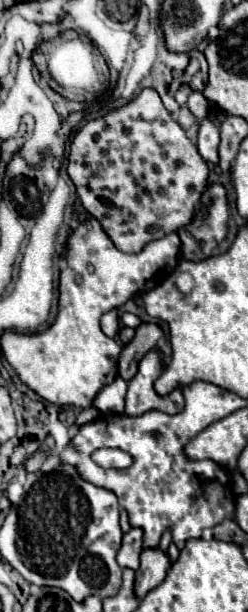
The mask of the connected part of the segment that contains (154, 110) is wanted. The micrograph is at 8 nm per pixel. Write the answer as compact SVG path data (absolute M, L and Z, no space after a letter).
M143 89L143 91L141 91L133 101L129 101L127 105L123 105L123 107L119 107L119 109L115 109L115 111L109 111L107 115L103 115L103 117L99 117L99 119L93 119L93 121L85 123L85 125L77 131L75 139L71 141L71 153L69 153L67 173L69 173L71 181L75 183L75 189L77 189L77 195L79 195L79 199L81 199L83 207L101 223L103 231L109 235L109 239L115 243L115 247L117 247L119 251L125 251L125 253L139 253L149 241L161 239L163 235L173 233L173 231L181 229L183 225L187 225L189 221L193 221L193 217L195 217L195 207L199 205L201 195L205 193L205 189L207 189L207 185L209 185L209 181L207 181L207 177L209 177L207 163L201 159L197 147L195 147L195 145L191 143L191 139L185 135L185 129L183 129L183 127L171 117L171 113L165 109L165 105L161 103L161 97L157 95L155 89Z

